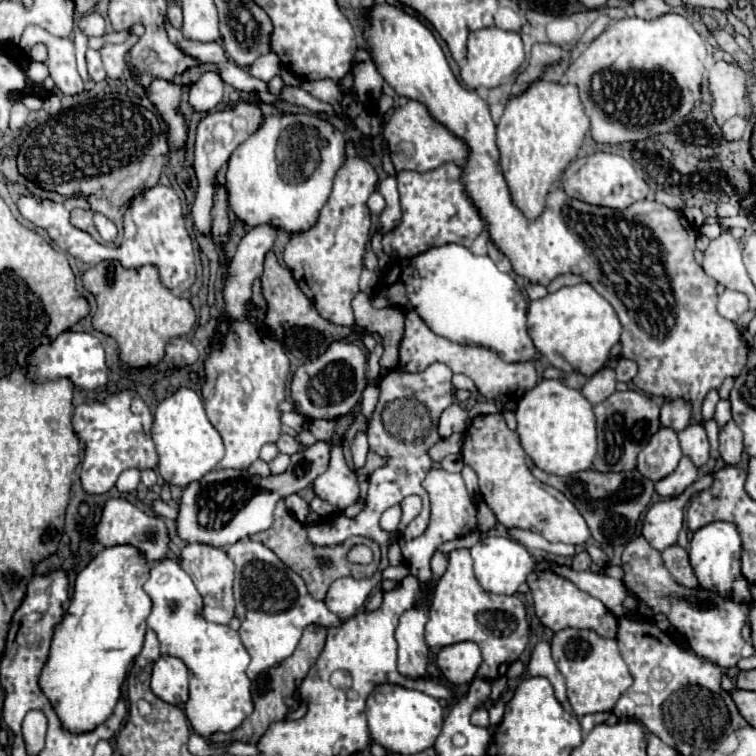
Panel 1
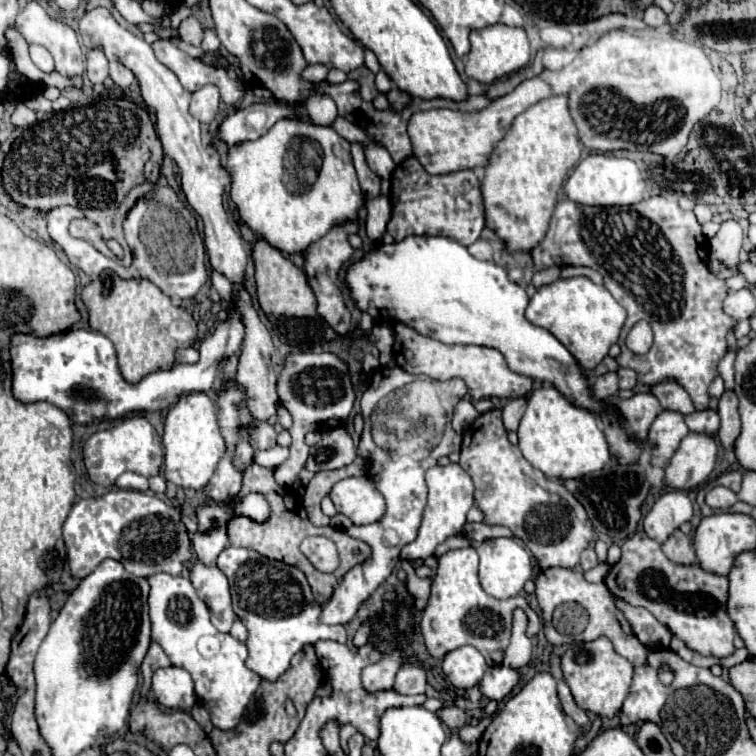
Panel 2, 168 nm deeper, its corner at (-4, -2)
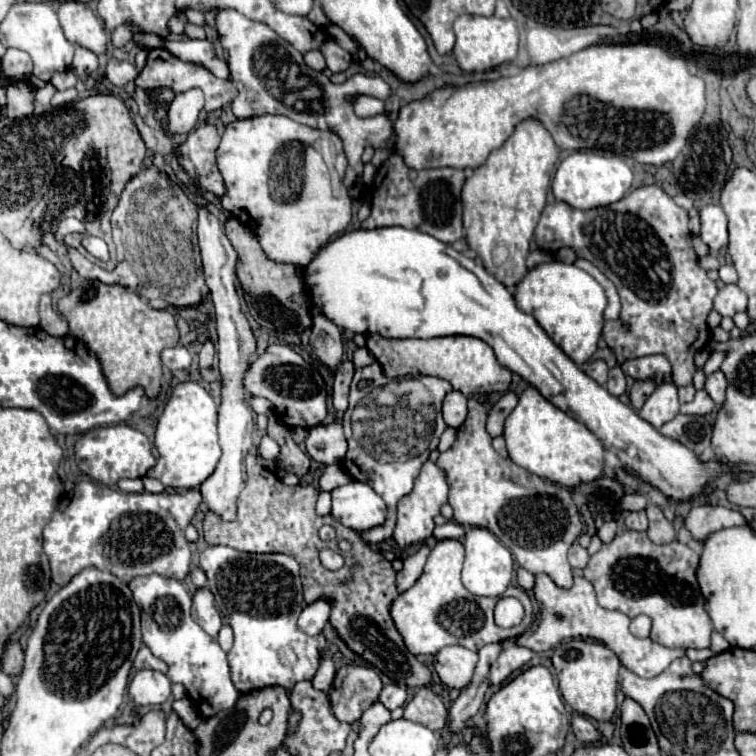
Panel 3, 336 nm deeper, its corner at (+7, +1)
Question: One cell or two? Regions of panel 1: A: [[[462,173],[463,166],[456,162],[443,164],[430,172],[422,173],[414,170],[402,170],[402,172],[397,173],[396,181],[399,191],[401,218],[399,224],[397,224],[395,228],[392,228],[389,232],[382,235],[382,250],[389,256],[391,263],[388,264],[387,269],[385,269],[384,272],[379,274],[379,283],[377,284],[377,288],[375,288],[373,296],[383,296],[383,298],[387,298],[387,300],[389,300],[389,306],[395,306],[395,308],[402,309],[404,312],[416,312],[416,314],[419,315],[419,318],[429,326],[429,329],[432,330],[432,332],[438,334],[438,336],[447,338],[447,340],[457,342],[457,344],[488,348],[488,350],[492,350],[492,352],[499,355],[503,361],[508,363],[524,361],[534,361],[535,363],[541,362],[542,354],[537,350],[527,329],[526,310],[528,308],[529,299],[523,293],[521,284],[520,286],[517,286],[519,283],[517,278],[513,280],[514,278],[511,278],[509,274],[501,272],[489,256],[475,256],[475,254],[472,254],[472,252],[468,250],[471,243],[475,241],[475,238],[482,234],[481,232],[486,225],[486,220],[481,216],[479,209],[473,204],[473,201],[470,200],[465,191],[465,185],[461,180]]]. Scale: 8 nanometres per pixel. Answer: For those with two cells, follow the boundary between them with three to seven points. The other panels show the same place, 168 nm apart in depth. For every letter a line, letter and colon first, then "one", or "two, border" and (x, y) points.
A: two, border (467, 249), (459, 243), (442, 243), (438, 246), (429, 246), (415, 255), (391, 262)

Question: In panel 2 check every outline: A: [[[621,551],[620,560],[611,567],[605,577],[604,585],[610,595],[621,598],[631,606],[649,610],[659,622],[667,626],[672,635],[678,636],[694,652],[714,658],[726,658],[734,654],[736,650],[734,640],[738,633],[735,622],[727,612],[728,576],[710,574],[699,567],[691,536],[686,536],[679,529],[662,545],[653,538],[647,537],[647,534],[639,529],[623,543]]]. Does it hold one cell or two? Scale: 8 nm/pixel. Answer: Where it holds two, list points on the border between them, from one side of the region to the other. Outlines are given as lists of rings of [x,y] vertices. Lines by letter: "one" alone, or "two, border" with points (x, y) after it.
A: two, border (662, 545), (662, 551), (676, 564), (697, 565)

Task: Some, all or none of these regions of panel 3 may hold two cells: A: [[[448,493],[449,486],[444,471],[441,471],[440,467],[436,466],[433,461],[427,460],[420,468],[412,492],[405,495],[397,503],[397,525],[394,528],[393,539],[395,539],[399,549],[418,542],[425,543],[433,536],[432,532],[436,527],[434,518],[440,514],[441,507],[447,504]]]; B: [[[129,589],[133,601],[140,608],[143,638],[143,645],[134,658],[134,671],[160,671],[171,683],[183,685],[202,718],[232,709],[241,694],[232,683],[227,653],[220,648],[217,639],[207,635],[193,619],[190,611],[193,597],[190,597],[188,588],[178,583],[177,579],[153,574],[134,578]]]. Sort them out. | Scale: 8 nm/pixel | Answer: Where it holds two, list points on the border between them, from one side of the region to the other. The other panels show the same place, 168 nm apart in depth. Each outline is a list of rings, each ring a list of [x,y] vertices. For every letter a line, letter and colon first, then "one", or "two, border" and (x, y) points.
A: one
B: two, border (143, 645), (167, 666), (165, 674)

